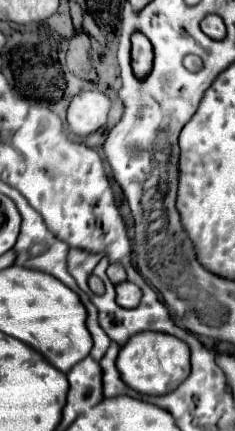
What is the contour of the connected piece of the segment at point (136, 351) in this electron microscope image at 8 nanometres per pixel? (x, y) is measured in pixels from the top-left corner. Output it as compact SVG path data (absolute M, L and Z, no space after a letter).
M144 331L140 335L134 335L120 349L116 367L120 371L122 381L134 391L142 395L164 395L164 393L172 393L190 375L190 351L188 345L184 345L176 337Z

